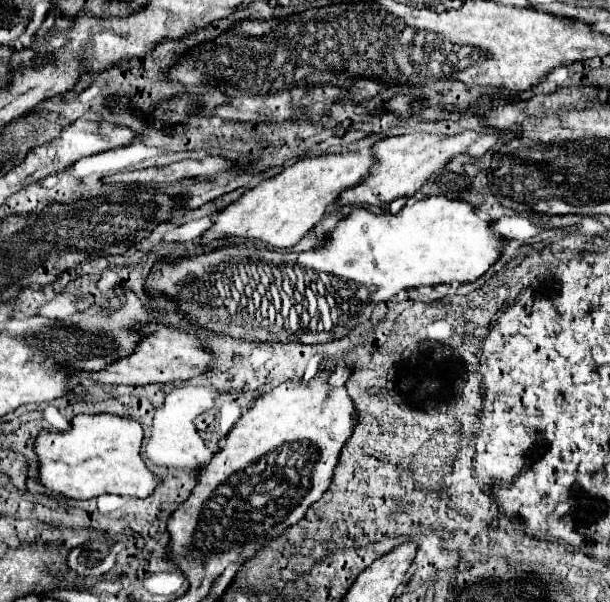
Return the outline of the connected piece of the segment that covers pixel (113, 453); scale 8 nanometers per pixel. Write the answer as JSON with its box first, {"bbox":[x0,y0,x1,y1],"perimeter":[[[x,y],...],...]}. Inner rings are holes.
{"bbox":[35,414,161,498],"perimeter":[[[79,414],[71,420],[71,430],[65,434],[41,432],[35,442],[39,456],[39,480],[49,490],[67,498],[95,498],[101,494],[119,494],[147,498],[161,484],[141,458],[143,428],[137,420],[113,414]]]}

